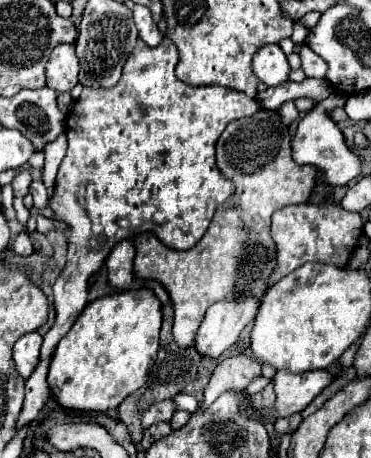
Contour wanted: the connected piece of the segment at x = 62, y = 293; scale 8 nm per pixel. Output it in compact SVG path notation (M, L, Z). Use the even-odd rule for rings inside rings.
M138 38L136 42L136 48L132 50L132 54L128 56L126 64L124 64L124 72L122 72L122 80L120 84L116 84L114 88L84 88L80 98L74 102L70 114L68 114L68 122L66 122L66 134L68 134L68 152L66 152L66 158L62 160L60 164L60 170L58 170L58 180L56 180L56 196L50 200L50 208L54 210L54 218L56 220L64 220L72 226L72 234L68 236L68 262L66 262L66 268L64 272L60 274L60 278L56 280L54 284L54 310L56 310L56 320L52 324L52 328L48 330L48 334L44 336L44 344L42 344L42 350L40 350L40 362L38 366L34 368L32 376L26 380L26 398L24 398L24 408L20 412L20 422L32 422L34 418L38 418L40 410L46 406L46 402L52 398L52 390L46 382L46 372L48 372L48 364L52 360L52 352L54 348L58 346L58 342L66 336L68 328L76 322L78 314L86 308L88 304L88 278L102 266L102 262L106 260L106 256L110 254L110 250L116 246L116 242L124 240L124 238L132 238L134 234L138 232L154 232L158 234L158 238L166 244L166 246L174 246L176 250L188 250L192 248L200 236L206 232L206 228L210 226L212 222L212 214L216 210L218 204L222 204L232 192L234 192L234 186L218 172L216 168L216 158L214 158L214 146L216 146L216 140L220 138L220 134L224 132L226 124L234 118L242 118L242 116L252 116L260 104L258 100L254 98L248 98L244 96L242 92L236 92L236 90L230 90L230 88L222 88L222 86L188 86L184 82L180 82L174 74L174 68L176 68L176 60L178 60L178 50L174 46L174 42L170 38L164 38L158 46L150 48L142 38Z

